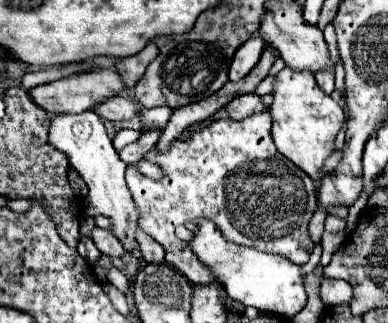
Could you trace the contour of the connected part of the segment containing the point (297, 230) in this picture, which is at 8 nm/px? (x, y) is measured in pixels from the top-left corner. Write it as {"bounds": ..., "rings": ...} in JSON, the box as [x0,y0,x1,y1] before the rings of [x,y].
{"bounds":[126,112,318,286],"rings":[[[270,112],[252,114],[246,116],[244,120],[232,120],[232,118],[212,120],[200,130],[184,138],[178,138],[166,154],[160,154],[156,148],[146,154],[150,162],[158,164],[164,170],[162,182],[146,178],[142,172],[138,172],[136,166],[128,166],[126,170],[126,184],[130,188],[134,204],[140,210],[138,226],[146,234],[150,234],[156,242],[162,244],[166,252],[166,262],[174,266],[178,272],[182,272],[196,286],[214,282],[214,272],[204,262],[198,260],[188,242],[176,238],[174,228],[178,224],[186,224],[198,218],[212,220],[228,242],[238,246],[252,246],[256,250],[270,254],[280,254],[286,256],[288,260],[294,260],[296,264],[306,264],[314,250],[314,242],[310,240],[308,234],[308,222],[318,208],[314,182],[306,172],[302,172],[298,166],[294,166],[286,156],[282,156],[276,150],[270,128],[272,128]]]}

